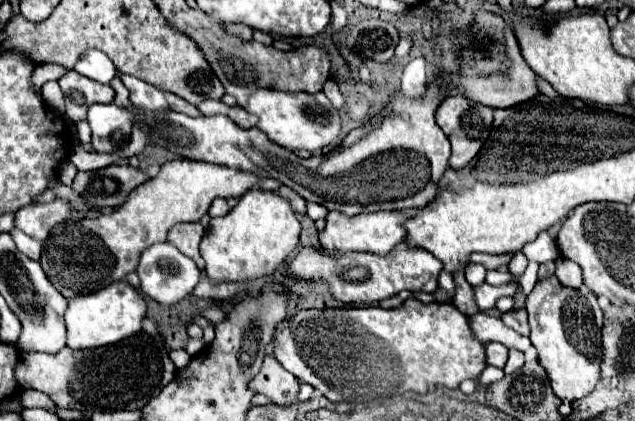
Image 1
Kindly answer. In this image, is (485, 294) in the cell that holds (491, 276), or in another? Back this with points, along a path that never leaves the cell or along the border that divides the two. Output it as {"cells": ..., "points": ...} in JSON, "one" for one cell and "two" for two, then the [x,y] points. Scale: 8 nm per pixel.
{"cells":"two","points":[[485,283],[487,283],[488,285],[493,285],[494,287],[499,287],[508,284],[511,280],[514,279]]}

